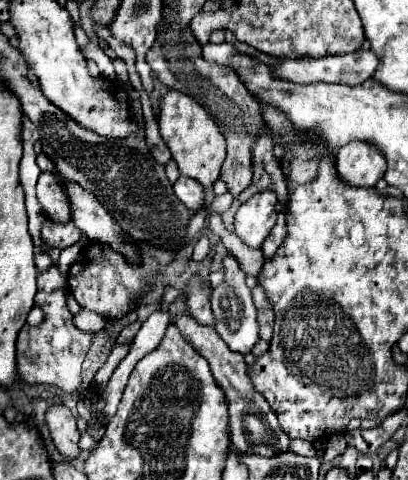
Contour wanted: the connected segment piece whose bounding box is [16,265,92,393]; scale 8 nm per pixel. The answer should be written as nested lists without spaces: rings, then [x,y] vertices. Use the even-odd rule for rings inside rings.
[[[56,265],[40,273],[36,305],[44,311],[44,321],[38,327],[24,325],[22,331],[18,333],[16,367],[24,383],[30,383],[30,385],[44,383],[44,385],[54,385],[64,393],[80,393],[80,383],[82,383],[80,367],[90,349],[92,333],[84,333],[74,327],[72,313],[68,311],[66,299],[64,299],[64,283],[66,283],[66,277],[60,275]]]

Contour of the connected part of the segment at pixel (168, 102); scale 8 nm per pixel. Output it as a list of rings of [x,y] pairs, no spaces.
[[[168,91],[160,103],[160,135],[170,147],[180,173],[196,179],[204,189],[210,189],[220,177],[220,169],[226,159],[226,139],[206,109],[190,101],[182,91]]]

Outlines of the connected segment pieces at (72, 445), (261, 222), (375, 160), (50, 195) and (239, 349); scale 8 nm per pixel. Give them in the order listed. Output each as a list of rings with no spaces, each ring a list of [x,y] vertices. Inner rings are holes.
[[[52,405],[46,413],[46,425],[56,451],[68,461],[76,459],[80,455],[80,447],[78,447],[80,431],[76,429],[76,419],[72,411],[66,409],[64,405]]]
[[[266,189],[252,195],[236,213],[236,235],[250,247],[260,247],[276,225],[276,193]]]
[[[352,141],[338,149],[336,167],[342,177],[352,187],[374,187],[386,171],[386,157],[382,151],[364,141]]]
[[[40,173],[38,185],[36,185],[38,201],[52,221],[58,223],[70,223],[72,211],[70,211],[70,199],[64,191],[64,185],[56,173]]]
[[[226,253],[224,259],[222,259],[222,265],[224,265],[224,283],[214,287],[212,295],[210,295],[212,313],[216,317],[214,327],[232,351],[246,355],[246,353],[250,353],[254,343],[260,339],[258,337],[258,321],[256,321],[256,313],[254,313],[254,303],[252,303],[252,297],[250,297],[250,289],[244,283],[246,275],[240,269],[240,263],[236,261],[236,257],[232,253]]]

